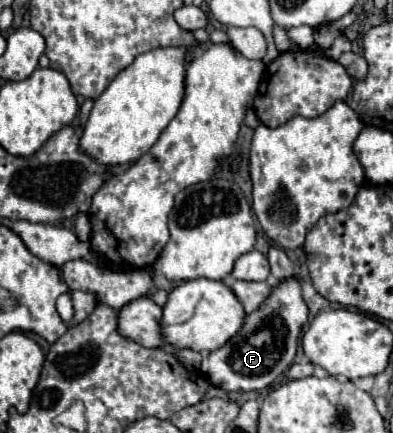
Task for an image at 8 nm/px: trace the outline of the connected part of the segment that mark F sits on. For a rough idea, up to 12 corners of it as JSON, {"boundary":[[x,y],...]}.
{"boundary":[[276,285],[202,361],[226,393],[270,387],[292,365],[308,307]]}

